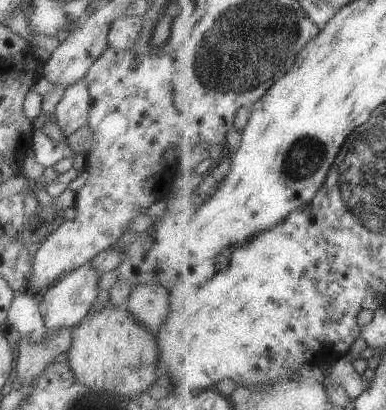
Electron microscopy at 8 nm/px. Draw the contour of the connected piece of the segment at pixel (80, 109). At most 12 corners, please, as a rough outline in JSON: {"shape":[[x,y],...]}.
{"shape":[[84,77],[68,84],[52,120],[65,138],[88,121]]}

